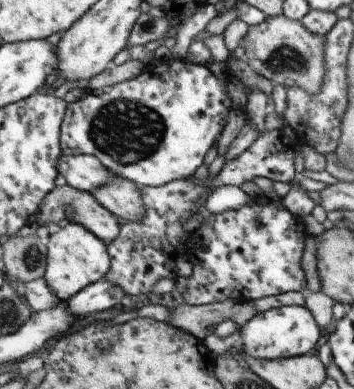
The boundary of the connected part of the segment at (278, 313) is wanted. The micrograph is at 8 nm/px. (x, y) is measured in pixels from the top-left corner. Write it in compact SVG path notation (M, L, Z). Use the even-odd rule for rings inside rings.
M283 306L256 315L240 328L238 346L255 359L289 359L299 357L318 348L320 326L316 324L312 312L304 306Z

